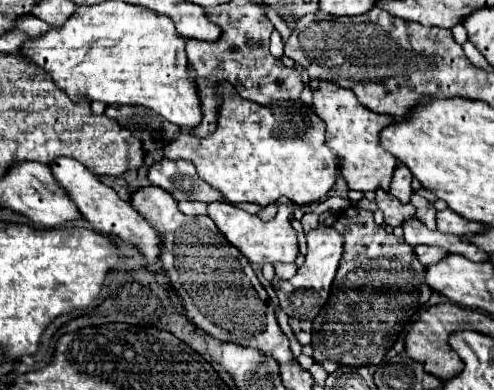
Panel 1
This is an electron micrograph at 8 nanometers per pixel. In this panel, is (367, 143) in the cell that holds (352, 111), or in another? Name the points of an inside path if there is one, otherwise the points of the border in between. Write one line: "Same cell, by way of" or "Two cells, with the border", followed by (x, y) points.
Same cell, by way of (358, 130), (364, 144)

